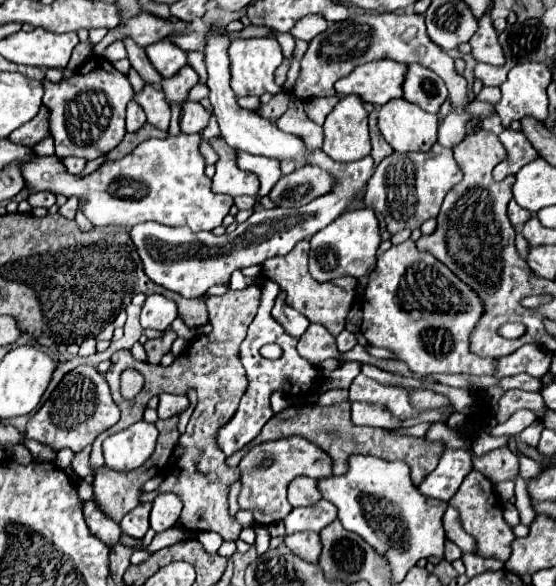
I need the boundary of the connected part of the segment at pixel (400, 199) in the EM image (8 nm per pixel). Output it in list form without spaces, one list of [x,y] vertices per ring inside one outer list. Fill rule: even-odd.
[[[435,144],[429,152],[393,152],[375,166],[375,174],[367,184],[363,200],[367,208],[373,208],[379,214],[389,234],[397,234],[405,228],[415,230],[427,218],[435,218],[439,214],[445,194],[461,178],[461,166],[457,166],[453,152],[449,148],[443,148],[441,144]]]

